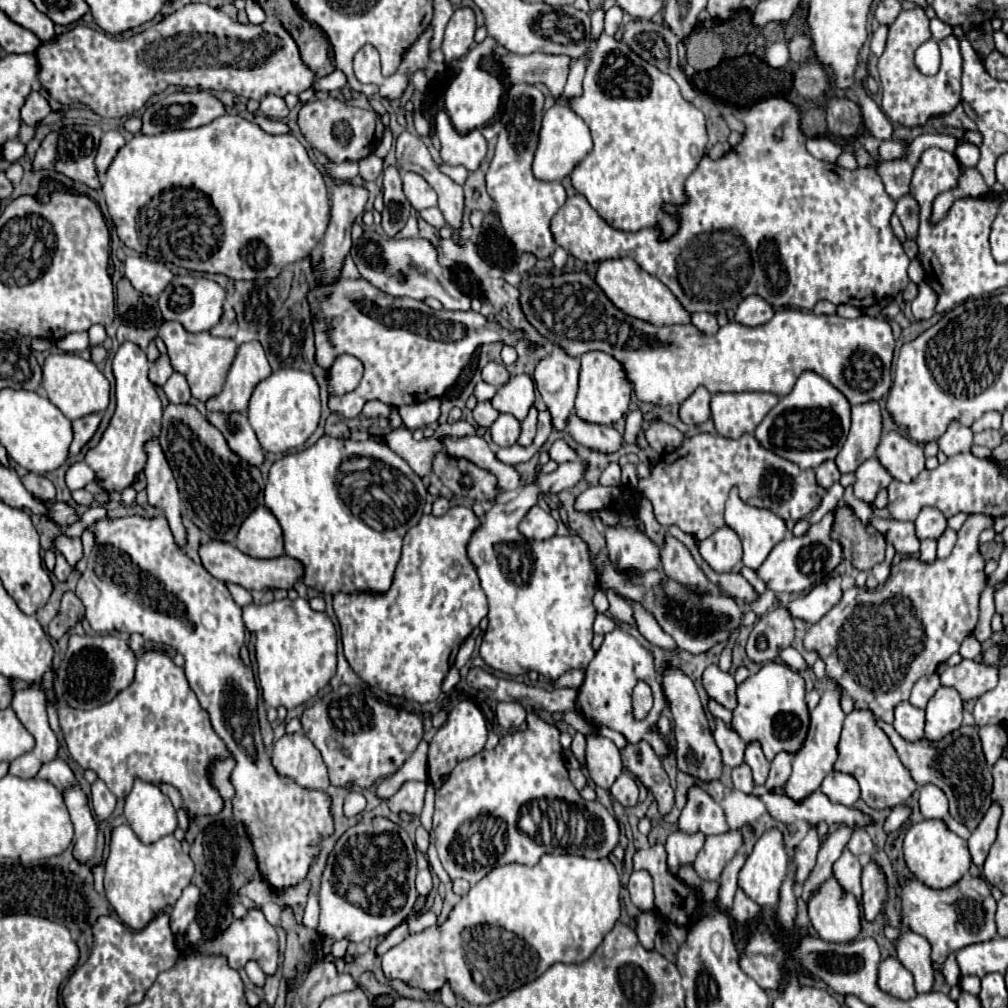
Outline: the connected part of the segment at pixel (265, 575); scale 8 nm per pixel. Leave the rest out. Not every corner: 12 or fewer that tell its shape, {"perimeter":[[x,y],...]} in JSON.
{"perimeter":[[227,542],[201,546],[205,570],[247,590],[289,590],[303,564],[259,560]]}

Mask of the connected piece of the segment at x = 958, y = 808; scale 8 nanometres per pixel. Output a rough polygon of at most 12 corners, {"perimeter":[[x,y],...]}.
{"perimeter":[[879,720],[919,786],[941,786],[969,830],[991,806],[977,726],[905,742]]}

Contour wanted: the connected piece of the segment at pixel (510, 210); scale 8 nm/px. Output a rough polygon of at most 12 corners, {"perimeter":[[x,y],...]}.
{"perimeter":[[507,90],[487,192],[519,254],[549,258],[561,182],[537,180],[543,92]]}

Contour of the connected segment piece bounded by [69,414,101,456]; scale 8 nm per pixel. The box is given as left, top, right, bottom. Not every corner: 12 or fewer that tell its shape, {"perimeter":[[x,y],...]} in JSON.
{"perimeter":[[97,414],[73,420],[69,454],[79,454],[101,418]]}

